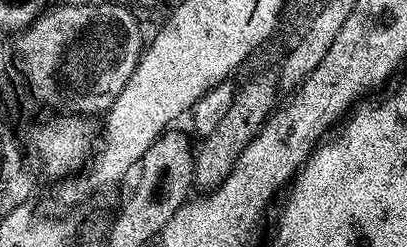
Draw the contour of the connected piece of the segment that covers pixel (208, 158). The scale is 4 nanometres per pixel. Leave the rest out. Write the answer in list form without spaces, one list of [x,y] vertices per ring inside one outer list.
[[[264,73],[256,75],[244,82],[233,92],[228,112],[218,121],[217,128],[212,133],[203,136],[201,147],[197,148],[194,160],[194,184],[200,191],[209,191],[218,188],[237,164],[238,157],[243,149],[253,140],[260,131],[260,127],[275,108],[276,95],[278,96],[277,78]]]

